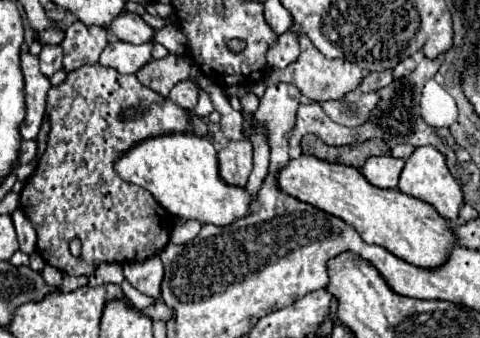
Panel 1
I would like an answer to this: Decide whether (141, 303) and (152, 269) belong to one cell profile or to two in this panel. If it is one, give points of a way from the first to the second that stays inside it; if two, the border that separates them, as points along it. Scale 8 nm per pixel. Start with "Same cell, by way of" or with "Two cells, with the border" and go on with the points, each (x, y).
Two cells, with the border (125, 279), (126, 281), (128, 281), (128, 283), (130, 283), (130, 285), (132, 285), (132, 287), (138, 289), (140, 293), (153, 297), (157, 300)

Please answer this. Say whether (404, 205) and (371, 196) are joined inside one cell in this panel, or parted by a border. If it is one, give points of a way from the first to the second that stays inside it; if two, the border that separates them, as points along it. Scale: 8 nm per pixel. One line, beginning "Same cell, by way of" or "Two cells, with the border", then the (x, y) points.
Same cell, by way of (385, 214)

